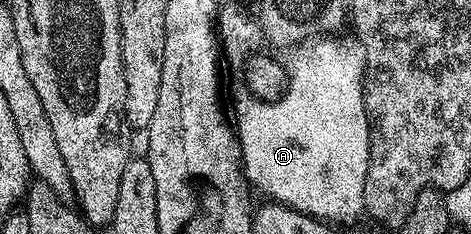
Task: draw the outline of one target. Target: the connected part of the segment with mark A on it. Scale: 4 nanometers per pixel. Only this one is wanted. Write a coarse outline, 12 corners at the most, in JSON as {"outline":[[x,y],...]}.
{"outline":[[364,49],[299,51],[234,118],[244,172],[301,214],[364,200]]}

